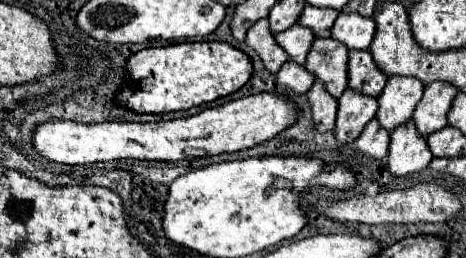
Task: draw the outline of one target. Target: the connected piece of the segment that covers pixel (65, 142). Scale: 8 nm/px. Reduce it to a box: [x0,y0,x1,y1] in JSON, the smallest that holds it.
[32,94,296,164]

